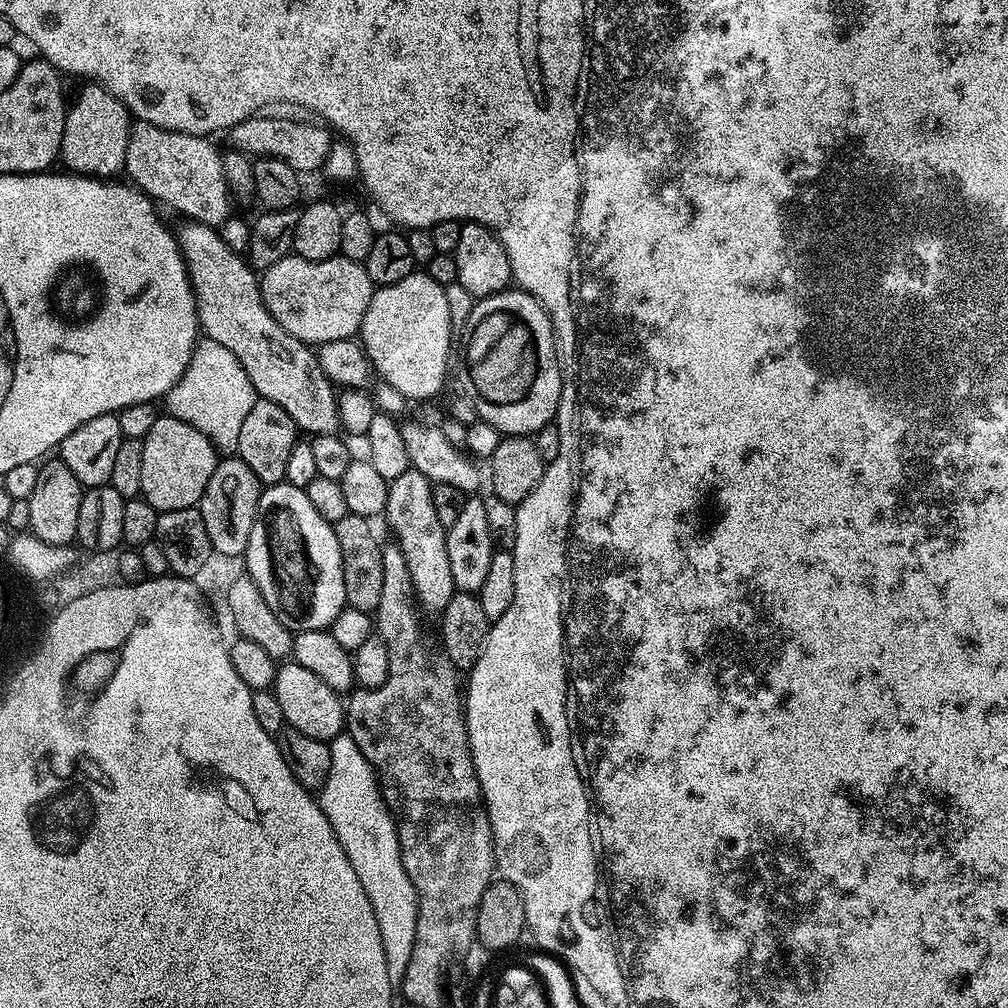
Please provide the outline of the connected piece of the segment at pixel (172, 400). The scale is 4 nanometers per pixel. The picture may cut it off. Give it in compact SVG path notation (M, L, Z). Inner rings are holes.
M207 338L201 339L192 350L192 357L181 378L170 389L166 397L167 415L178 418L194 430L198 430L216 445L224 454L235 453L238 446L238 434L242 431L242 421L250 414L257 394L246 370L226 346Z

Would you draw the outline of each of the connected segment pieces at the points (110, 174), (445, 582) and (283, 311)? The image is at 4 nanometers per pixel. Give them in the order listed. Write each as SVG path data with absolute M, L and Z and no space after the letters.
M91 82L85 83L83 85L84 89L76 96L76 101L71 101L70 107L65 111L64 114L64 129L62 130L62 146L60 147L59 159L64 160L64 164L69 173L75 174L77 176L90 176L93 178L116 178L124 172L124 159L126 158L126 146L128 145L128 129L130 127L130 113L127 108L125 108L123 102L118 98L114 98L114 94L107 92L103 86L100 84L93 84Z
M410 470L402 474L402 478L389 483L386 519L391 535L396 535L393 536L394 543L399 546L408 563L419 607L433 614L443 612L454 591L450 578L450 558L446 558L446 530L442 522L438 522L438 514L434 514L432 484L424 475Z
M295 254L283 256L259 277L263 304L282 330L309 346L350 340L359 333L374 285L363 263L339 254L325 260L307 260Z

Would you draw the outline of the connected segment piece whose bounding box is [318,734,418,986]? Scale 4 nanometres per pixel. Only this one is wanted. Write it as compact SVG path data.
M347 734L335 736L328 744L330 750L330 778L326 778L324 787L319 789L318 803L326 814L342 850L346 850L346 858L350 866L354 866L354 874L358 874L358 882L362 882L362 890L366 890L366 898L370 898L370 906L374 906L374 918L378 918L378 930L382 934L382 950L386 954L386 974L390 974L390 982L398 986L406 974L406 965L410 962L410 953L414 951L414 934L418 922L418 906L416 891L402 866L402 854L396 821L392 819L390 810L380 793L380 782L376 770L366 762L362 750L358 750L358 742Z

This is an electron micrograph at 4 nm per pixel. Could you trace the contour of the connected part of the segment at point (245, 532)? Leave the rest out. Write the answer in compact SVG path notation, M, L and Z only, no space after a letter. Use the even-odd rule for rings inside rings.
M224 458L219 461L206 482L206 490L199 502L202 522L206 522L206 534L210 534L213 553L219 556L243 557L250 542L250 530L258 510L262 485L260 479L239 458Z

